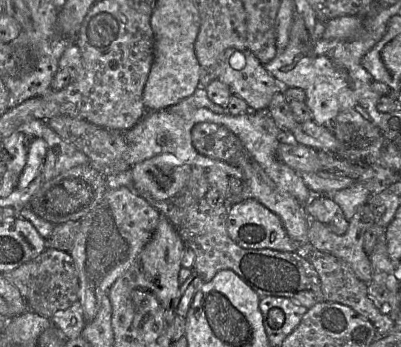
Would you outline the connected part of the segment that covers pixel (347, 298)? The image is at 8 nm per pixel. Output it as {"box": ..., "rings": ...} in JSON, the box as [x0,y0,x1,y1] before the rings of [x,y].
{"box":[304,248,383,322],"rings":[[[313,248],[304,255],[319,275],[324,301],[348,305],[371,322],[383,314],[370,297],[368,284],[356,276],[347,262]]]}

